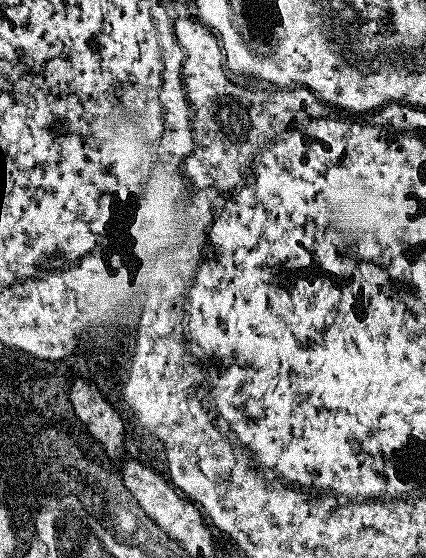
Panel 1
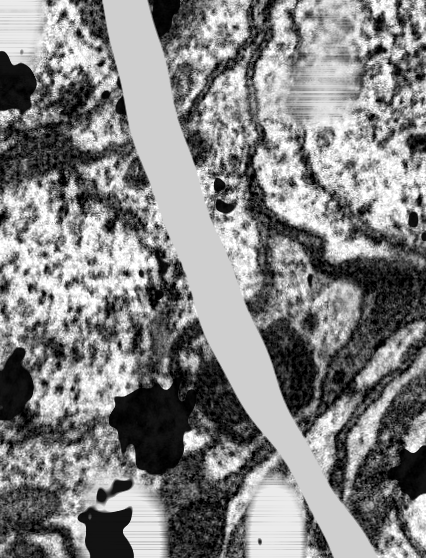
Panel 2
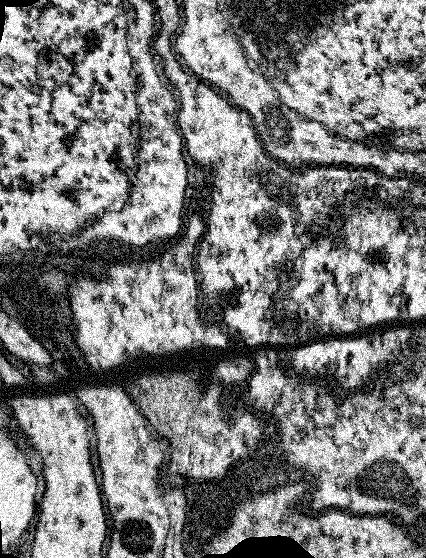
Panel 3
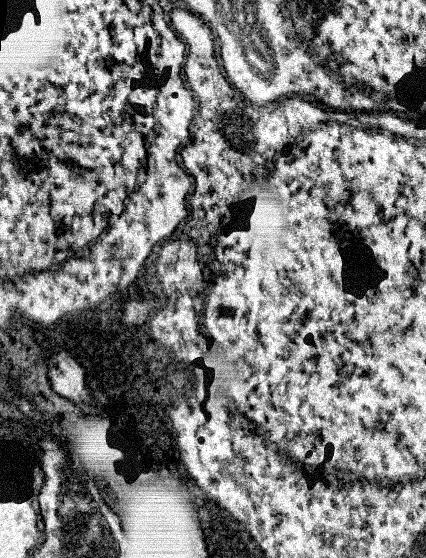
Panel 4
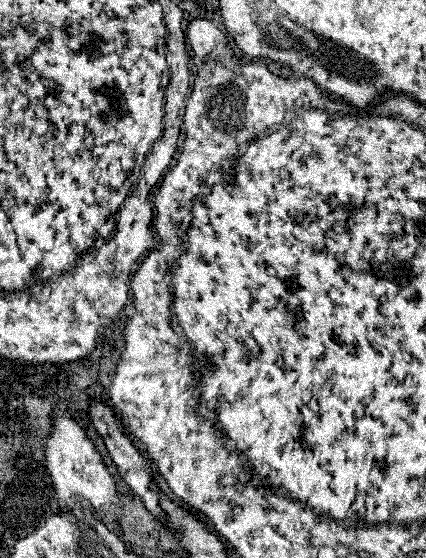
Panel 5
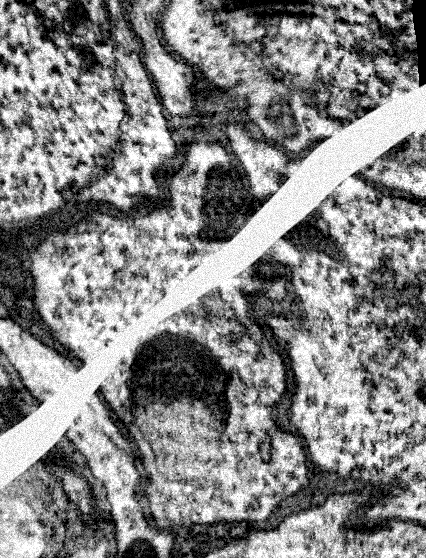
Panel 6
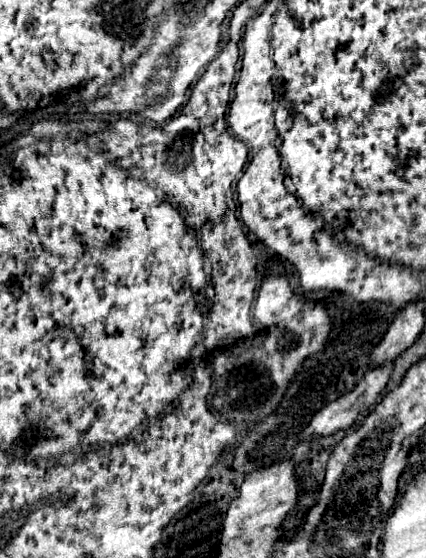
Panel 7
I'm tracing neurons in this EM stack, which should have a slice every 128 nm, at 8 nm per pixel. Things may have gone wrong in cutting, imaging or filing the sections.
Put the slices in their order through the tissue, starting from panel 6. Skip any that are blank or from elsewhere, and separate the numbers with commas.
6, 3, 2, 7, 4, 1, 5

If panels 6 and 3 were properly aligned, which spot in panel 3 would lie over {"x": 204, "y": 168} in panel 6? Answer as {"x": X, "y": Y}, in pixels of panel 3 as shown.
{"x": 212, "y": 189}

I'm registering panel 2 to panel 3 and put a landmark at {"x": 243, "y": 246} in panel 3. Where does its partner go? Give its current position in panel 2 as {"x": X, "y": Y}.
{"x": 162, "y": 237}

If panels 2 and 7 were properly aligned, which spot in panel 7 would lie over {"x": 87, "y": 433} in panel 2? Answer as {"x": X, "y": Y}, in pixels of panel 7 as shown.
{"x": 107, "y": 426}

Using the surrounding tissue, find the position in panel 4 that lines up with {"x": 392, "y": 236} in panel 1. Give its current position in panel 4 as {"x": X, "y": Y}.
{"x": 398, "y": 238}

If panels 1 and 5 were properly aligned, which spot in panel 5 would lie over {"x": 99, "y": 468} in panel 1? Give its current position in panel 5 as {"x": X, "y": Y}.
{"x": 99, "y": 456}

